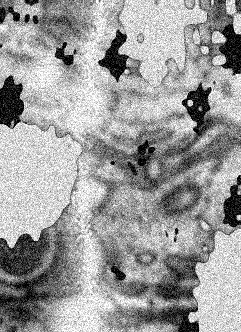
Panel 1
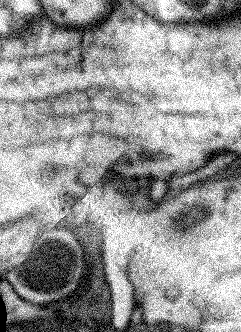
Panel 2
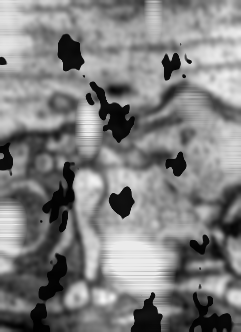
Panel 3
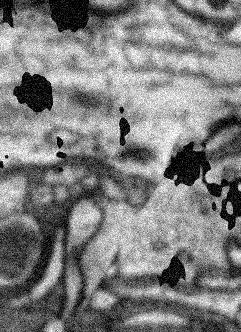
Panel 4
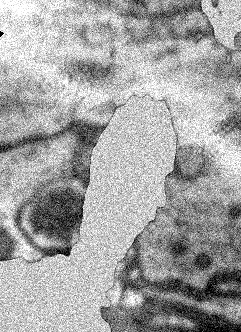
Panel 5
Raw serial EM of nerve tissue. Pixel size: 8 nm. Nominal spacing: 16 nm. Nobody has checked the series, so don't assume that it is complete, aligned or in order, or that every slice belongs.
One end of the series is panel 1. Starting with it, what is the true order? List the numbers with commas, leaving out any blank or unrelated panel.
1, 2, 3, 4, 5

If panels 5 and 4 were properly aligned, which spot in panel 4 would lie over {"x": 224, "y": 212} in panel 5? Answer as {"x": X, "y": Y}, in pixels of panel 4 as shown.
{"x": 194, "y": 210}

